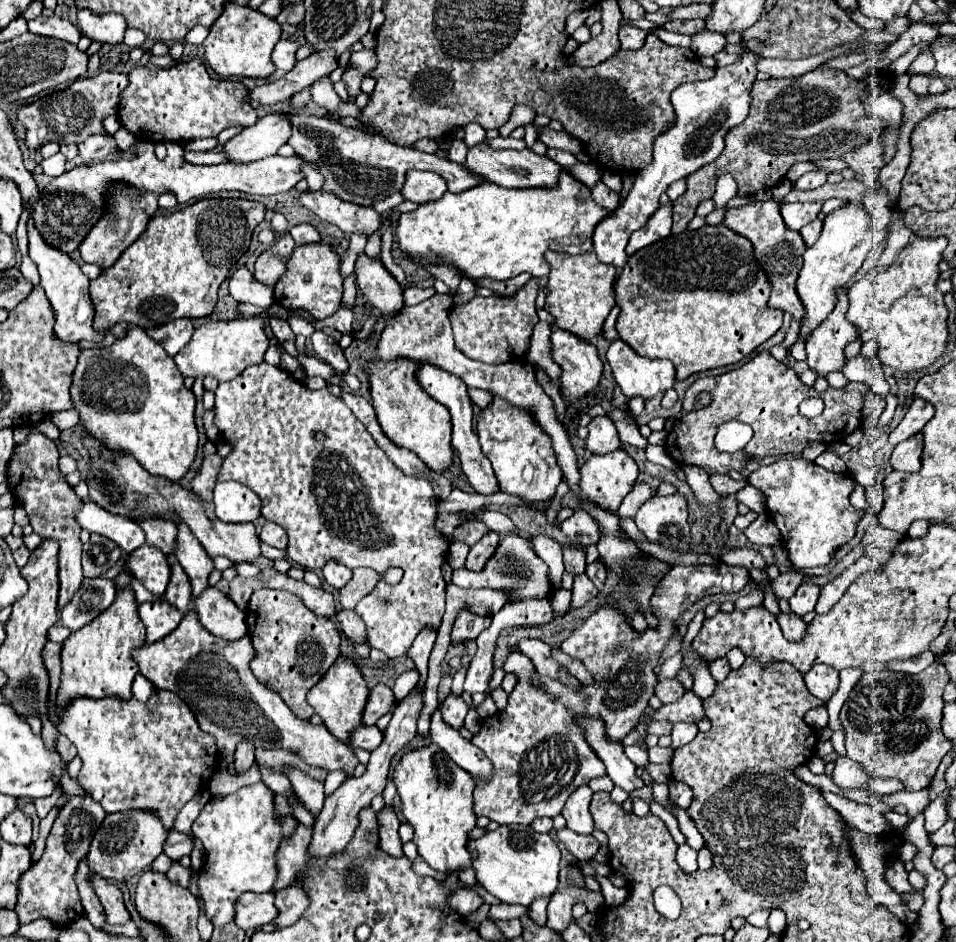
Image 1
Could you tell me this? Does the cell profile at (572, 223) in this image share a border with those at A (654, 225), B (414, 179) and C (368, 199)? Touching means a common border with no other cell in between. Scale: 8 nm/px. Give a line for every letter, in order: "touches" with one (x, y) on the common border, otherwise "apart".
A: apart
B: touches (435, 199)
C: touches (465, 189)

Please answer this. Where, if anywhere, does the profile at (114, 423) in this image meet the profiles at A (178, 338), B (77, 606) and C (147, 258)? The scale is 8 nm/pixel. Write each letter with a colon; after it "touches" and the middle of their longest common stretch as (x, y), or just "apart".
A: touches (159, 344)
B: apart
C: touches (139, 326)

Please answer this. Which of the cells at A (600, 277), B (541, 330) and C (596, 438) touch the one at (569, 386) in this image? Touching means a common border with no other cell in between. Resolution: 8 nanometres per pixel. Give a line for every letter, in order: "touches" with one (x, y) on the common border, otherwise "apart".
A: touches (572, 333)
B: touches (551, 357)
C: apart

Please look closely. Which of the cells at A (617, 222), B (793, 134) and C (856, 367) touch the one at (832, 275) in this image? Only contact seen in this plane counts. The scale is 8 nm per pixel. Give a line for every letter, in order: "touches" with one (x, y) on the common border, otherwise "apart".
A: apart
B: apart
C: apart

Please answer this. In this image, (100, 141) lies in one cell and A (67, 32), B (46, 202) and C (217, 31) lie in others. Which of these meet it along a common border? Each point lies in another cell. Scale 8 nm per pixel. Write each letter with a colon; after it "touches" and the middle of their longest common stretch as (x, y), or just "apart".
A: apart
B: touches (101, 160)
C: apart

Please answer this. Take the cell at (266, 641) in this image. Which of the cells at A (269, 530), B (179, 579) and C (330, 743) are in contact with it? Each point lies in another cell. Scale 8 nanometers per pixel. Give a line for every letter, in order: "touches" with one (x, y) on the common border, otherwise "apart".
A: apart
B: apart
C: touches (269, 687)

